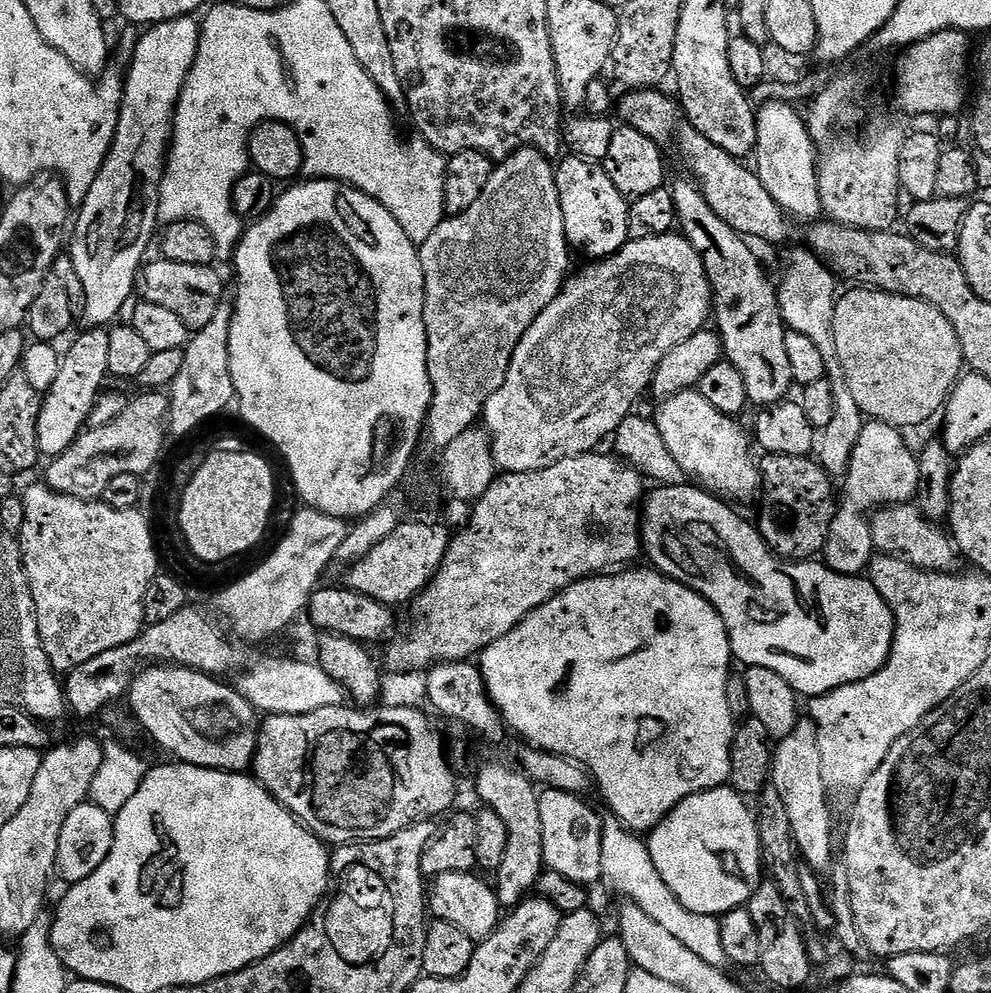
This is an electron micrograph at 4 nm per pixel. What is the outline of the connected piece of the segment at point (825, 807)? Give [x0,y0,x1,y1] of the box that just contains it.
[771,718,832,874]

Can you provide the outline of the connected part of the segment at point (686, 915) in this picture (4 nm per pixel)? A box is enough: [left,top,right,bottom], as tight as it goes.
[602,814,720,946]

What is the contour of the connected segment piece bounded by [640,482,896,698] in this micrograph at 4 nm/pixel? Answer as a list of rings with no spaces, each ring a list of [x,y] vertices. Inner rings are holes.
[[[695,483],[670,484],[656,486],[653,489],[653,492],[651,489],[642,501],[642,515],[640,516],[640,539],[643,551],[646,553],[646,560],[648,556],[647,563],[655,571],[661,572],[663,576],[669,576],[670,579],[677,580],[679,584],[684,584],[690,590],[702,594],[702,598],[706,598],[706,602],[710,602],[710,606],[714,606],[714,610],[718,610],[722,622],[726,622],[732,655],[739,663],[741,660],[741,665],[750,668],[766,666],[766,670],[774,670],[774,674],[782,674],[782,678],[786,678],[786,682],[790,682],[792,689],[804,698],[824,696],[827,692],[833,692],[847,684],[862,682],[866,678],[878,674],[878,670],[882,670],[882,666],[892,653],[896,619],[886,598],[882,598],[882,594],[878,594],[876,587],[863,575],[843,576],[830,570],[828,565],[823,562],[785,562],[781,560],[776,553],[768,549],[768,544],[760,537],[759,527],[753,521],[751,524],[750,521],[743,520],[732,509],[735,507],[727,499],[721,498]]]

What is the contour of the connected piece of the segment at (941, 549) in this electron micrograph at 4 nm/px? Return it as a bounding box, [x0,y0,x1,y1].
[870,502,958,572]

